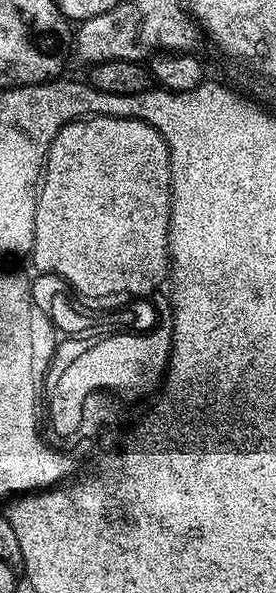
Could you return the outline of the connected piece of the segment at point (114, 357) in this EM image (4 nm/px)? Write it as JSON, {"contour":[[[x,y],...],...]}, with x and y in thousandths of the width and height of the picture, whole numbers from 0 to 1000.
{"contour":[[[572,540],[507,570],[413,570],[391,577],[355,578],[348,587],[333,587],[341,600],[297,597],[279,590],[275,600],[254,600],[246,610],[185,609],[174,617],[181,632],[167,637],[159,688],[196,691],[196,678],[268,678],[275,712],[286,695],[283,676],[304,658],[351,649],[493,651],[587,641],[601,629],[601,616],[616,610],[616,568],[627,558],[630,551],[612,541]]]}

